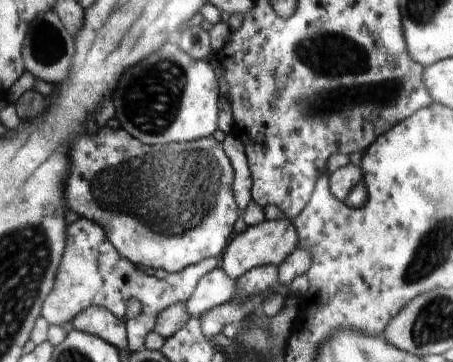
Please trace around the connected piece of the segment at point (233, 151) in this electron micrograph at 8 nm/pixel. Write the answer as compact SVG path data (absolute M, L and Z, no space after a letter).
M229 134L229 136L225 136L221 148L231 162L231 168L233 168L231 188L233 188L237 208L239 208L239 212L243 212L251 202L251 190L253 190L251 188L251 172L249 172L249 166L247 166L243 144L237 136Z

